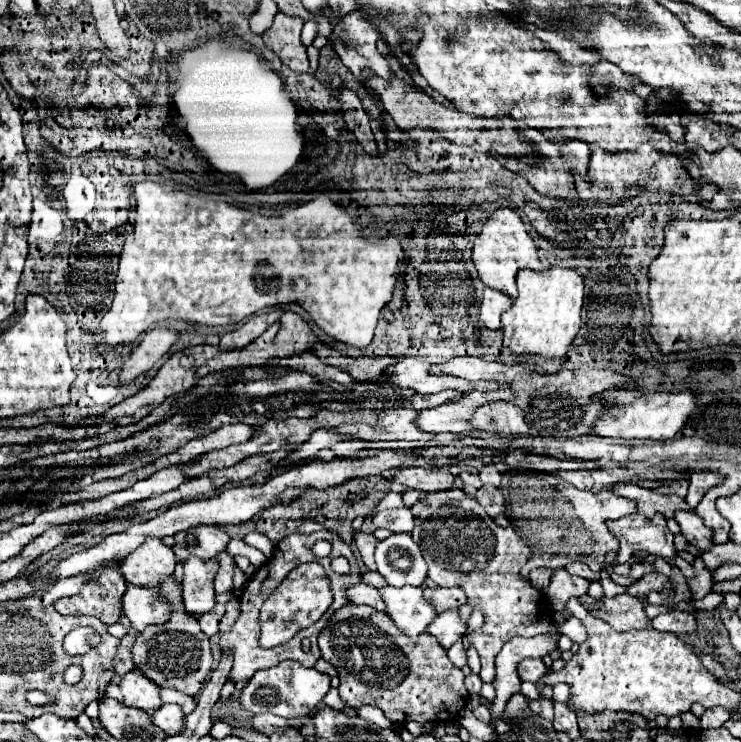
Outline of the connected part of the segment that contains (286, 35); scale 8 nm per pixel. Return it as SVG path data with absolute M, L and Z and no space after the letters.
M278 12L274 24L262 34L266 46L272 48L282 58L282 62L294 72L308 72L306 46L300 42L302 24L304 20Z

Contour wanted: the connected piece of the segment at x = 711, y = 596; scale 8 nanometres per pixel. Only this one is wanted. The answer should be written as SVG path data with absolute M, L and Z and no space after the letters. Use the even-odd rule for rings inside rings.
M711 592L701 600L694 600L692 605L695 611L713 610L717 608L723 601L723 595Z

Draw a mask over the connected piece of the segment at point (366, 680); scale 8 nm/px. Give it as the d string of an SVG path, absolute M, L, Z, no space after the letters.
M346 604L342 610L336 610L324 630L318 636L318 646L322 652L322 658L328 660L340 678L340 698L352 706L378 706L384 716L394 722L402 724L408 720L414 722L446 722L454 720L458 712L466 706L468 692L464 688L464 674L460 668L452 666L452 662L446 656L446 650L432 638L430 634L420 634L416 640L408 638L404 632L400 632L392 620L384 612L376 612L374 608L368 606L358 606L358 604Z

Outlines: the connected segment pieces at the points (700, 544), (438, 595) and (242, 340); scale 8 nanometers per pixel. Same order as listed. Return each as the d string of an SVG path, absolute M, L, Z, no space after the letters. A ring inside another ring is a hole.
M678 510L674 520L680 524L684 538L698 550L706 550L712 544L712 530L704 526L702 518L694 510Z
M426 588L424 598L428 604L434 606L436 614L442 614L444 610L454 610L466 604L466 596L460 588Z
M270 310L270 312L262 312L254 318L250 318L246 324L242 324L240 328L226 332L220 336L220 348L222 350L240 350L246 344L250 344L254 338L258 338L270 324L274 324L278 318L282 316L282 310Z

